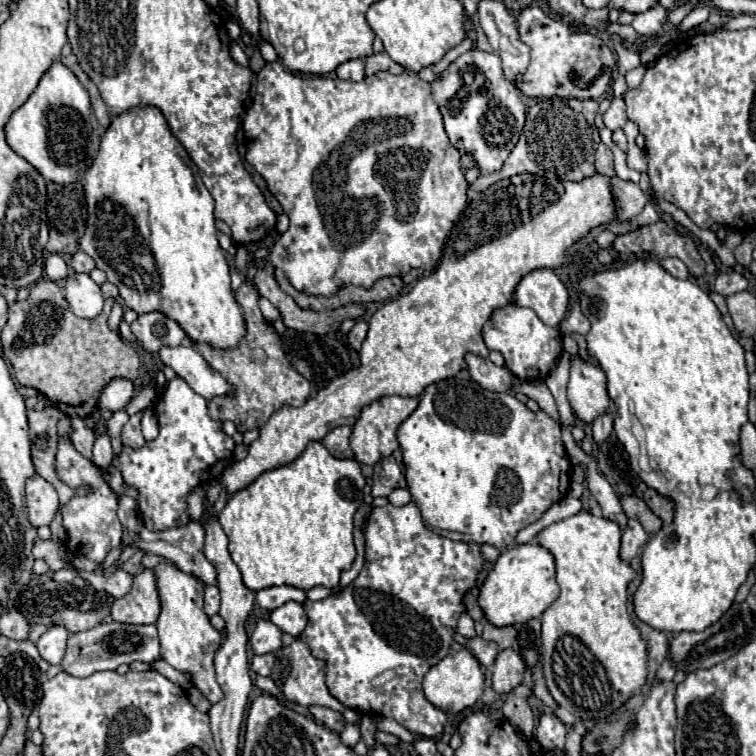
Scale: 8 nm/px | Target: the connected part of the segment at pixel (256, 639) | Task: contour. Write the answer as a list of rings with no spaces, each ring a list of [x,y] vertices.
[[[259,620],[257,628],[251,636],[251,646],[255,654],[267,654],[281,648],[281,636],[283,632],[271,622],[271,620]]]

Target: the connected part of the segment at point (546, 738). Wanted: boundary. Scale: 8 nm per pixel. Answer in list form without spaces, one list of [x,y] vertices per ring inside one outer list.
[[[549,712],[549,714],[541,716],[537,730],[535,730],[535,736],[547,752],[553,748],[563,748],[565,736],[567,736],[567,726],[553,712]]]

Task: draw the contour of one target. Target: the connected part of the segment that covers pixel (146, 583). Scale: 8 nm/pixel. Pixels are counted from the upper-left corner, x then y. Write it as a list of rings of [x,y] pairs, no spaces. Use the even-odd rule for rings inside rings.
[[[153,570],[133,576],[129,594],[111,604],[111,618],[123,624],[155,624],[159,618],[159,592]]]

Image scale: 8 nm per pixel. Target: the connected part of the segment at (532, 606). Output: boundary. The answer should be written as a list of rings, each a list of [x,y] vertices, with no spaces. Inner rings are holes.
[[[519,544],[501,552],[493,570],[479,586],[477,602],[483,610],[485,620],[501,628],[539,618],[543,610],[557,600],[557,596],[559,586],[555,582],[555,562],[551,552],[547,552],[539,544]]]

